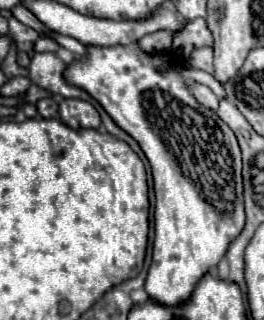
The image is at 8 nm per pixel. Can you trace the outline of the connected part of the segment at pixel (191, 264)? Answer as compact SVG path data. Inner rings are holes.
M138 42L128 44L128 46L86 46L88 54L82 60L74 60L66 66L64 70L64 80L72 86L78 86L82 90L86 90L96 102L100 102L100 106L108 112L108 116L126 132L130 134L142 148L142 152L146 154L150 168L152 168L152 178L154 178L154 196L156 196L156 204L154 204L154 256L152 256L152 266L146 278L146 292L152 300L158 300L160 304L182 304L182 300L188 300L190 292L194 290L194 284L198 284L198 280L212 268L218 266L220 258L226 254L230 242L242 232L244 228L244 196L242 196L242 158L240 158L240 148L236 142L234 132L218 118L216 112L212 112L210 108L202 106L192 92L186 86L186 80L182 78L182 74L178 70L172 68L172 62L178 60L178 56L174 56L174 52L162 52L162 54L148 54L144 52ZM162 66L168 66L166 72L162 72Z

